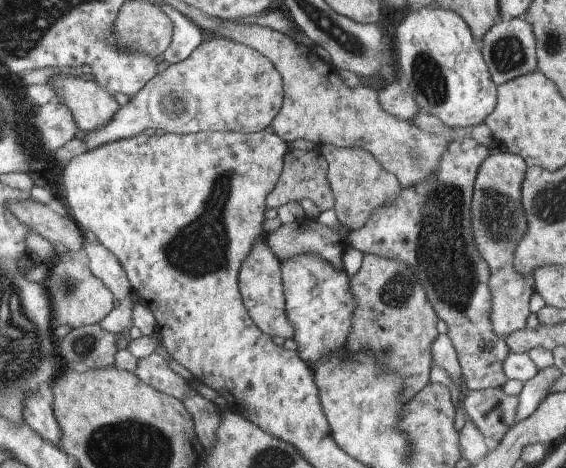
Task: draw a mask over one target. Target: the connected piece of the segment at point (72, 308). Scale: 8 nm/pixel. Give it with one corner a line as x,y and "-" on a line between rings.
67,253
56,260
49,260
50,276
46,288
52,300
53,320
56,325
67,325
73,329
88,325
101,325
102,320
116,307
114,292
90,272
90,268
78,260
68,257

